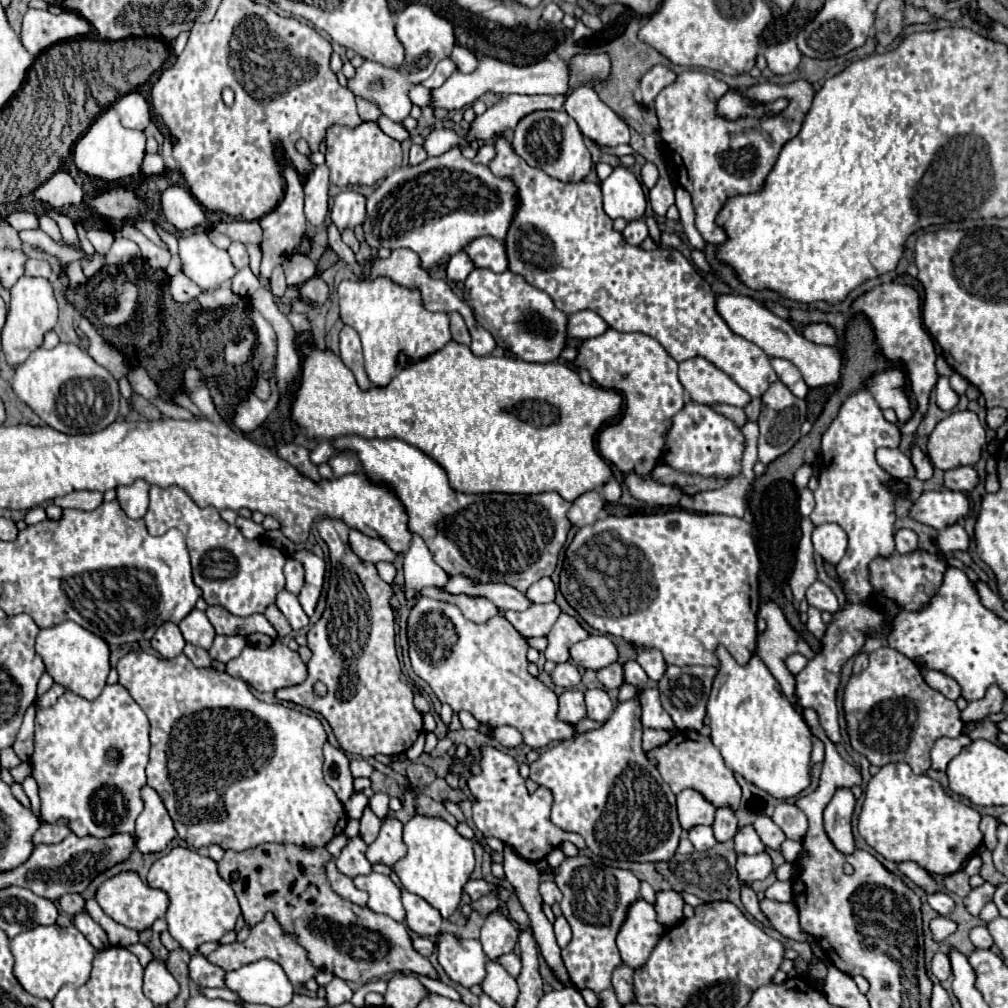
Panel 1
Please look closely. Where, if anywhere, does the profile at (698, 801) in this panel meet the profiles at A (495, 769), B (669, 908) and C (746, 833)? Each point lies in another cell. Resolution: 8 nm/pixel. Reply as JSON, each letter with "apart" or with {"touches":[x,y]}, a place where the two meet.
{"A":"apart","B":"apart","C":"apart"}

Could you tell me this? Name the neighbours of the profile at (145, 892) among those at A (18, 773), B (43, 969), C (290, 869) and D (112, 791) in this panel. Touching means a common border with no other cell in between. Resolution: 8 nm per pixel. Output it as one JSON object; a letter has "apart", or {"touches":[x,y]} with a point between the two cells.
{"A":"apart","B":"apart","C":"apart","D":"apart"}

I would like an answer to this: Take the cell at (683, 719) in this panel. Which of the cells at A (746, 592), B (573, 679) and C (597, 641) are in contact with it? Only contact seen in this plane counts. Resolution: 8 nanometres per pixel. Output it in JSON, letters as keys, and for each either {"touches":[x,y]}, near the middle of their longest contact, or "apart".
{"A":{"touches":[691,665]},"B":"apart","C":"apart"}

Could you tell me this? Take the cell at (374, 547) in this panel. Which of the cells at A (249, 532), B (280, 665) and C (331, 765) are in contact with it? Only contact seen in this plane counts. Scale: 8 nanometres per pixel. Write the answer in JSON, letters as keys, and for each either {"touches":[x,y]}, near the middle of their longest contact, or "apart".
{"A":"apart","B":"apart","C":"apart"}

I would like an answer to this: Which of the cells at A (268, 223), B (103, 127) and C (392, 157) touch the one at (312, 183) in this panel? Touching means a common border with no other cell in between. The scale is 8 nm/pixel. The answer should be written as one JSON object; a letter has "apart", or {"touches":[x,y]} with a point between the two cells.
{"A":{"touches":[303,201]},"B":"apart","C":{"touches":[328,173]}}

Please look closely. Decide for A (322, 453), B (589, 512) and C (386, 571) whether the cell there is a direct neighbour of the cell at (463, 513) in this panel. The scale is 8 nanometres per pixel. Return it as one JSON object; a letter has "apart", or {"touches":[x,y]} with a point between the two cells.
{"A":{"touches":[335,447]},"B":{"touches":[567,515]},"C":"apart"}

